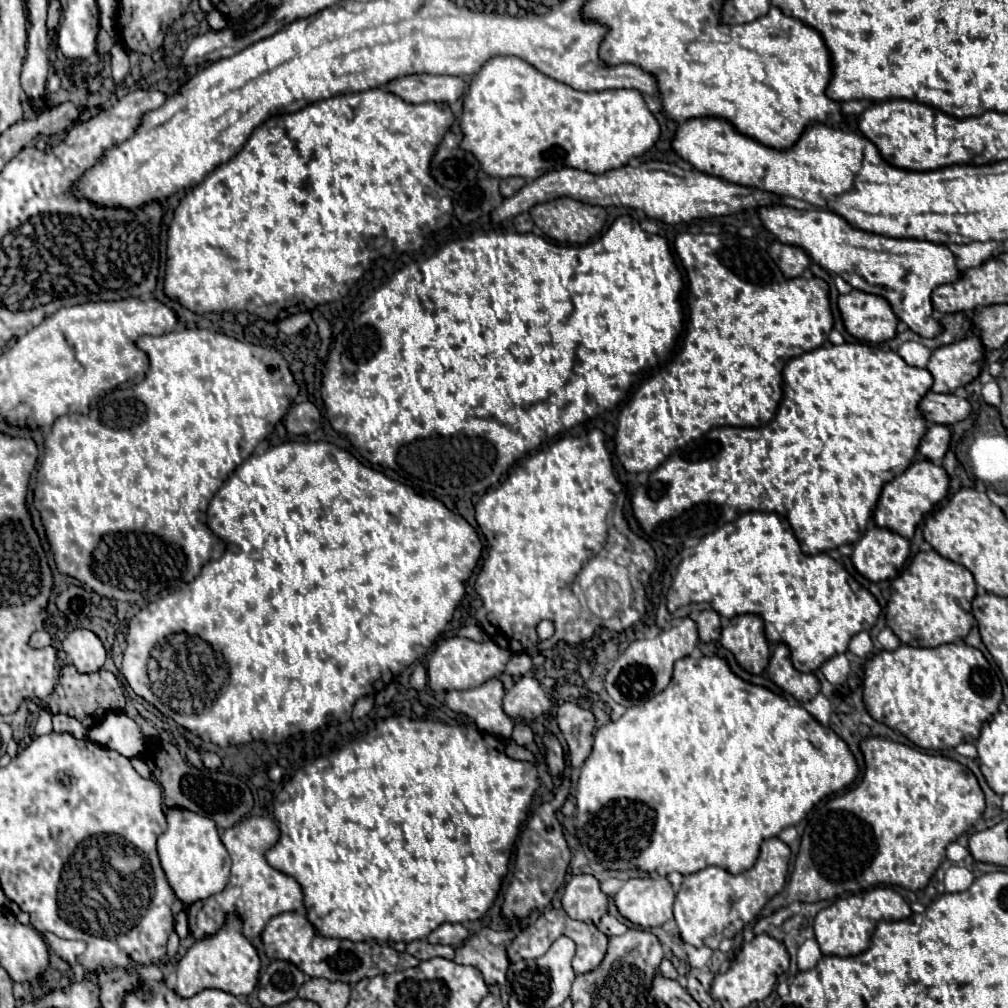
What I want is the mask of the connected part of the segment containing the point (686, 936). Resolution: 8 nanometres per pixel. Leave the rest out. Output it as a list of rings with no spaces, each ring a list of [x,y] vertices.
[[[769,838],[761,844],[761,854],[755,866],[743,874],[729,874],[719,866],[707,866],[697,874],[685,876],[675,898],[675,920],[681,938],[699,948],[717,948],[723,938],[735,936],[745,924],[753,922],[763,906],[783,890],[789,866],[789,848],[779,838]]]

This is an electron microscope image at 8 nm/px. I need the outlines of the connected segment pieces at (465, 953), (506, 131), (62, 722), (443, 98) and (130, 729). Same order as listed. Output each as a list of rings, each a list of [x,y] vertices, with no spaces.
[[[483,928],[475,936],[467,938],[461,948],[455,950],[455,962],[477,968],[483,974],[487,986],[503,984],[505,972],[509,968],[505,948],[509,946],[509,940],[513,940],[515,934],[515,928],[503,932]]]
[[[495,56],[473,76],[463,98],[459,126],[463,132],[461,148],[471,152],[481,164],[481,170],[493,178],[521,176],[535,180],[545,172],[561,170],[565,166],[591,174],[603,174],[607,170],[621,168],[633,156],[641,156],[659,138],[659,122],[647,110],[639,90],[579,92],[541,74],[537,68],[515,56]]]
[[[53,714],[53,732],[69,732],[75,738],[87,738],[87,730],[69,714]]]
[[[409,74],[387,82],[383,88],[411,104],[423,104],[423,102],[451,104],[461,98],[461,92],[465,92],[465,82],[463,78],[457,76]]]
[[[121,710],[109,712],[99,724],[89,730],[89,738],[125,758],[141,756],[149,748],[149,738],[141,732],[135,720]]]

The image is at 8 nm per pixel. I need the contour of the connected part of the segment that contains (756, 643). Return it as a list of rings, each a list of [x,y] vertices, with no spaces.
[[[743,614],[731,618],[729,626],[723,628],[721,644],[727,648],[737,664],[749,672],[759,676],[769,662],[769,644],[763,634],[763,622],[759,616]]]

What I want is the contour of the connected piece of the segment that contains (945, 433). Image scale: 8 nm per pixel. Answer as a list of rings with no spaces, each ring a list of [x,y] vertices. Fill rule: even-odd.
[[[931,424],[925,432],[925,436],[921,438],[919,454],[931,462],[939,462],[949,448],[949,440],[951,440],[951,432],[947,426]]]

